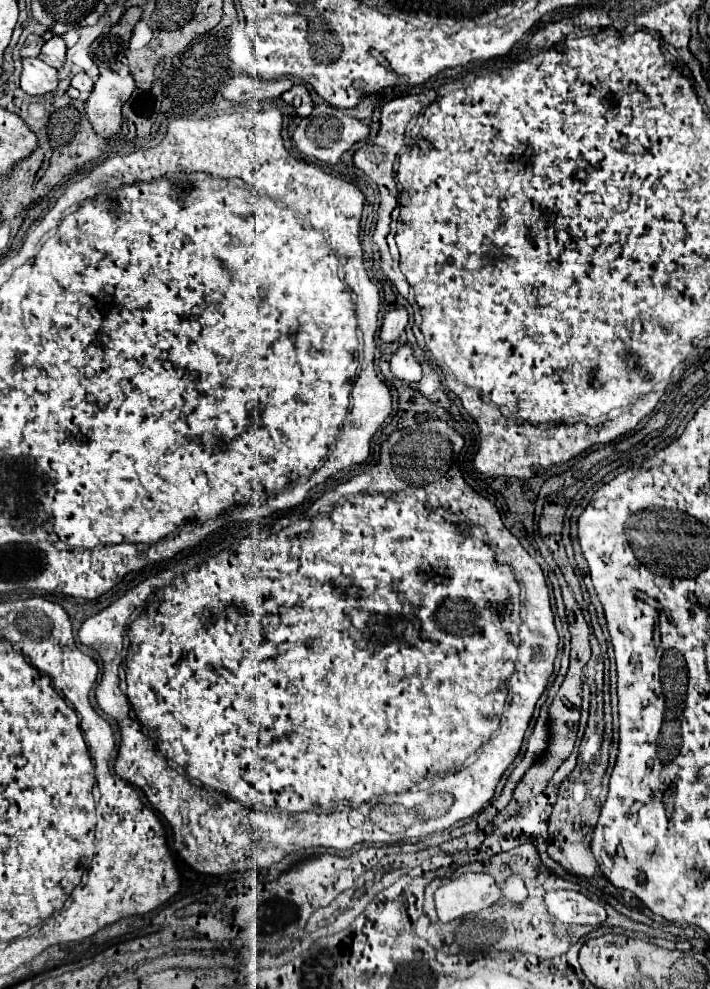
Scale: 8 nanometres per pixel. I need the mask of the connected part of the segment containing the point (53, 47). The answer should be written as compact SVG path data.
M53 36L49 42L43 44L39 58L45 64L53 66L53 68L61 68L63 62L65 62L65 50L67 50L67 46L65 46L63 38L61 36Z

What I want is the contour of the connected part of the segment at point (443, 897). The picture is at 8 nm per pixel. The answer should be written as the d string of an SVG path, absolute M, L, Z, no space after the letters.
M467 872L435 892L435 908L441 922L451 922L469 914L477 914L493 906L501 898L493 876L481 872Z

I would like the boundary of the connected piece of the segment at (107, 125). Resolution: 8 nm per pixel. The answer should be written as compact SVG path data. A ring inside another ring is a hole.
M103 70L91 96L85 102L85 114L93 126L93 132L101 138L111 138L121 130L121 108L135 90L131 76L121 76L111 70Z

